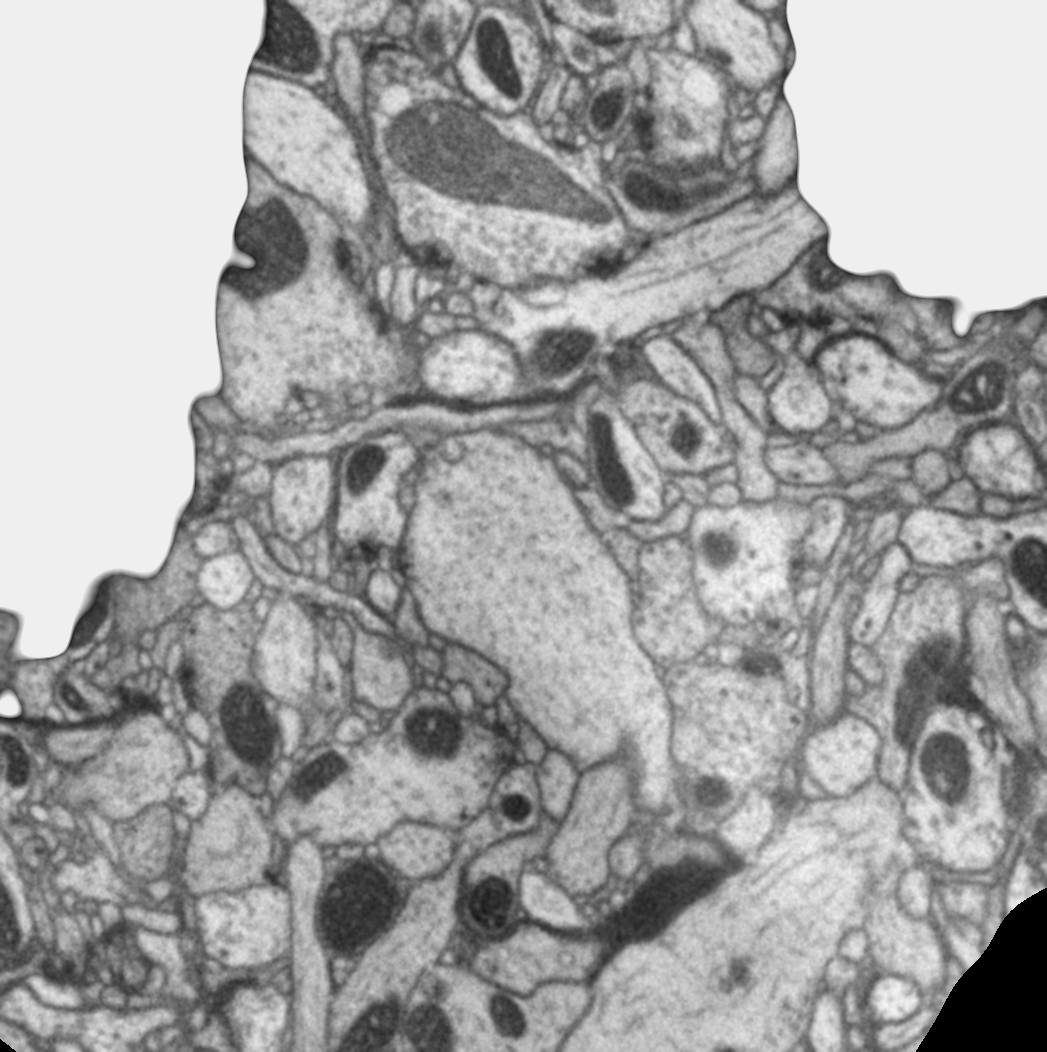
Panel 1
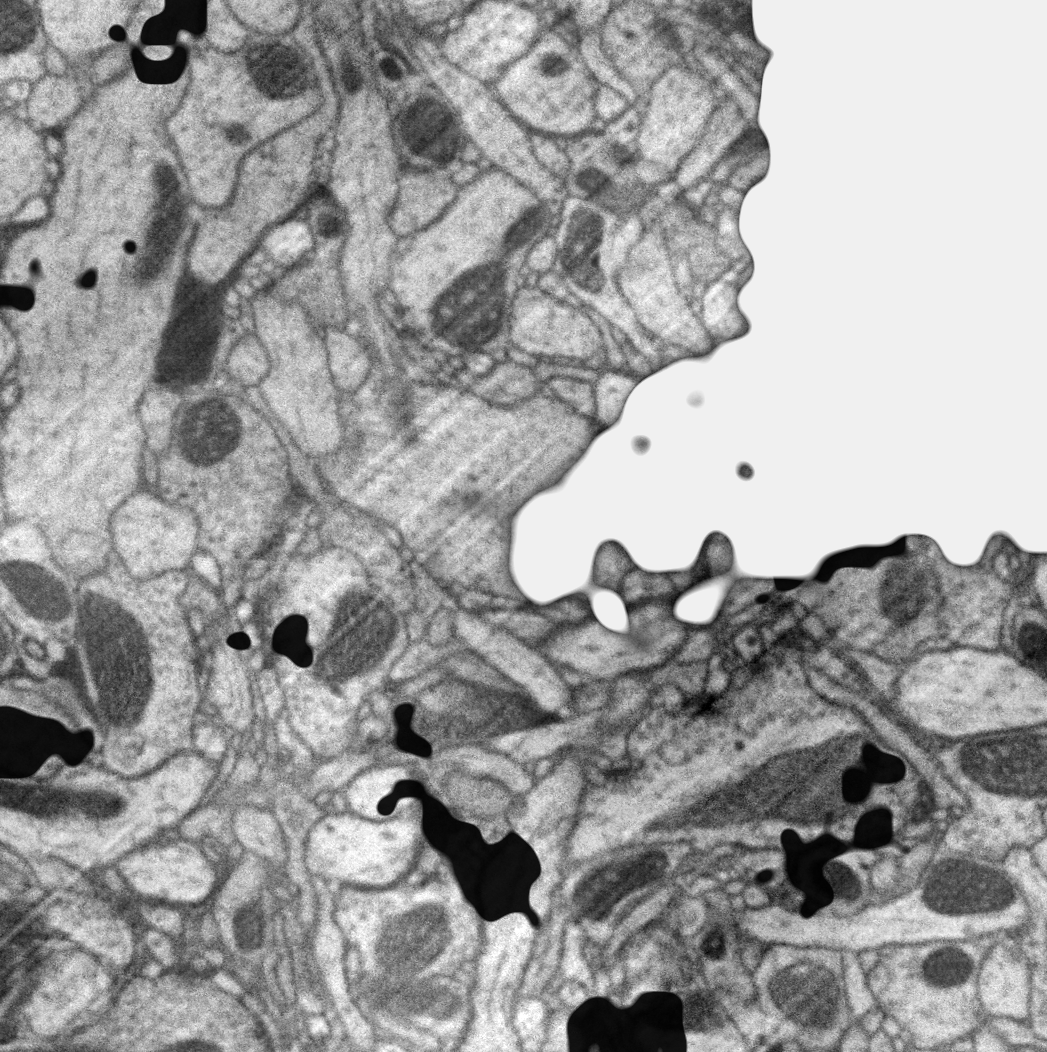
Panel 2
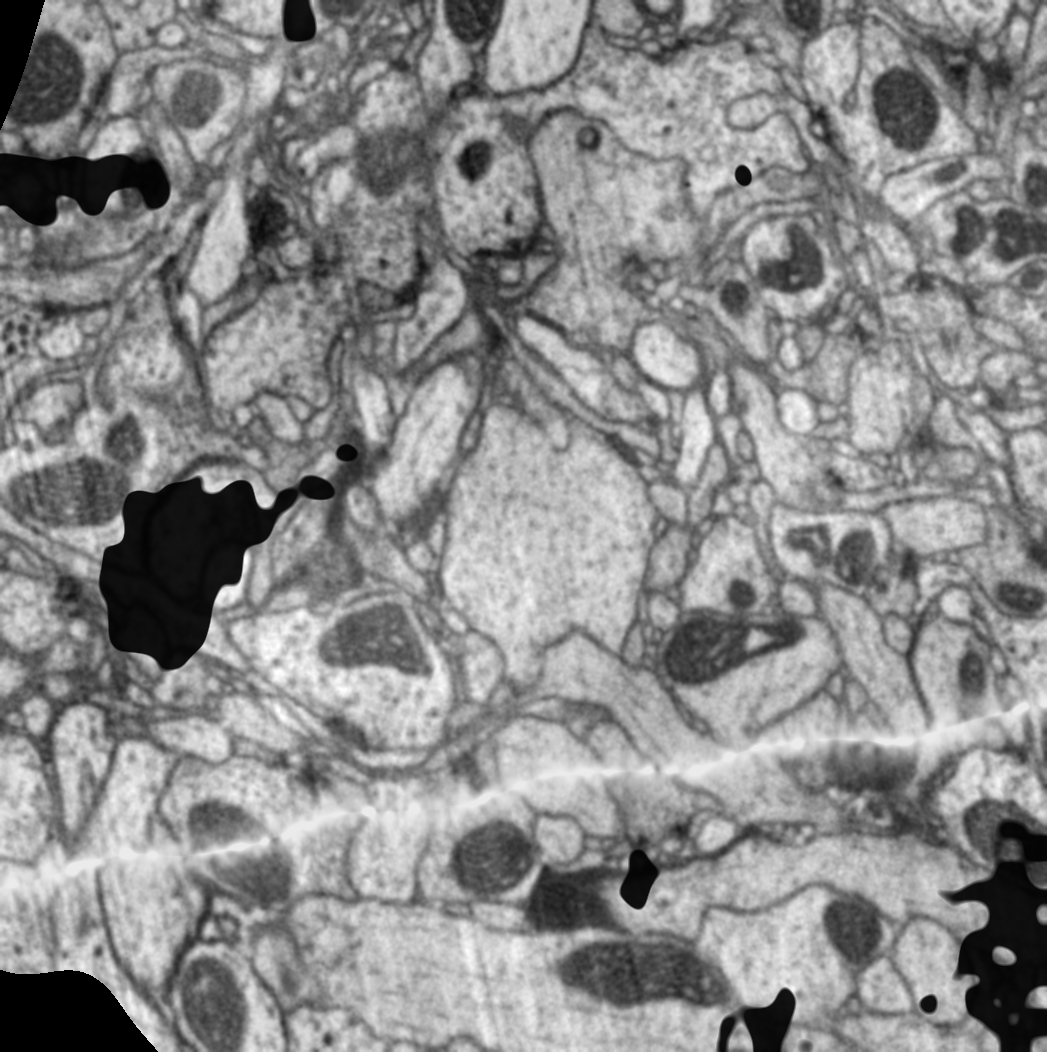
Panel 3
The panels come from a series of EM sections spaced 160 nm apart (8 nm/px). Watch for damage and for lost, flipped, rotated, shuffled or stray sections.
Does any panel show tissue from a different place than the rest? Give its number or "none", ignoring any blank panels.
none

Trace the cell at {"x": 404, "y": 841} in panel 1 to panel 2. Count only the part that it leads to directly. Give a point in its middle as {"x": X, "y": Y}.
{"x": 421, "y": 199}

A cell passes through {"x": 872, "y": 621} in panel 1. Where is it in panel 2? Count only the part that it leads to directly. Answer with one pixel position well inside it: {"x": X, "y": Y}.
{"x": 208, "y": 740}

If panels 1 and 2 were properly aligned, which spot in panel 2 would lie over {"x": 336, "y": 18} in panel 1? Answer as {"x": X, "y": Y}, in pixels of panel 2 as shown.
{"x": 983, "y": 813}

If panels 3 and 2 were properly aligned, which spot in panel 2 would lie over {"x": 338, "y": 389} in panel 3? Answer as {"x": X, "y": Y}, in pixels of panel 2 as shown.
{"x": 584, "y": 753}

